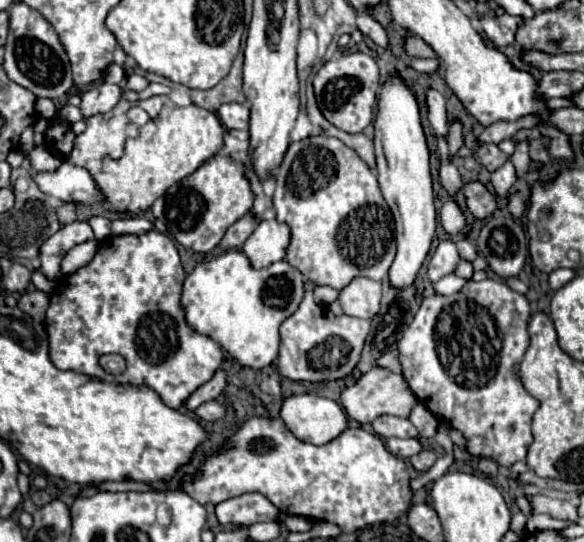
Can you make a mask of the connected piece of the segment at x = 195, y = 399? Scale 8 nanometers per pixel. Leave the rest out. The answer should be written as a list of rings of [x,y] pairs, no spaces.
[[[219,369],[205,385],[201,385],[189,399],[187,399],[187,407],[189,409],[197,409],[201,403],[205,401],[213,401],[213,399],[219,399],[221,393],[225,391],[227,387],[227,373],[223,369]]]

